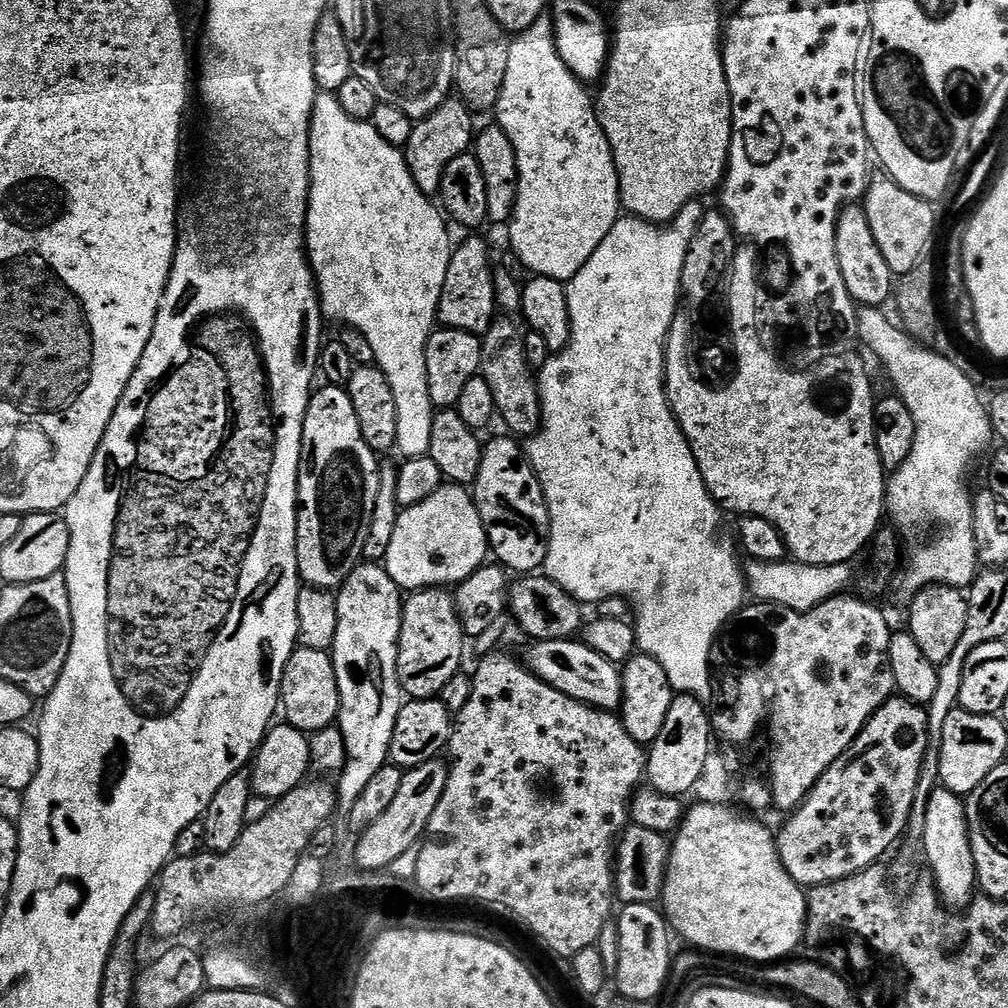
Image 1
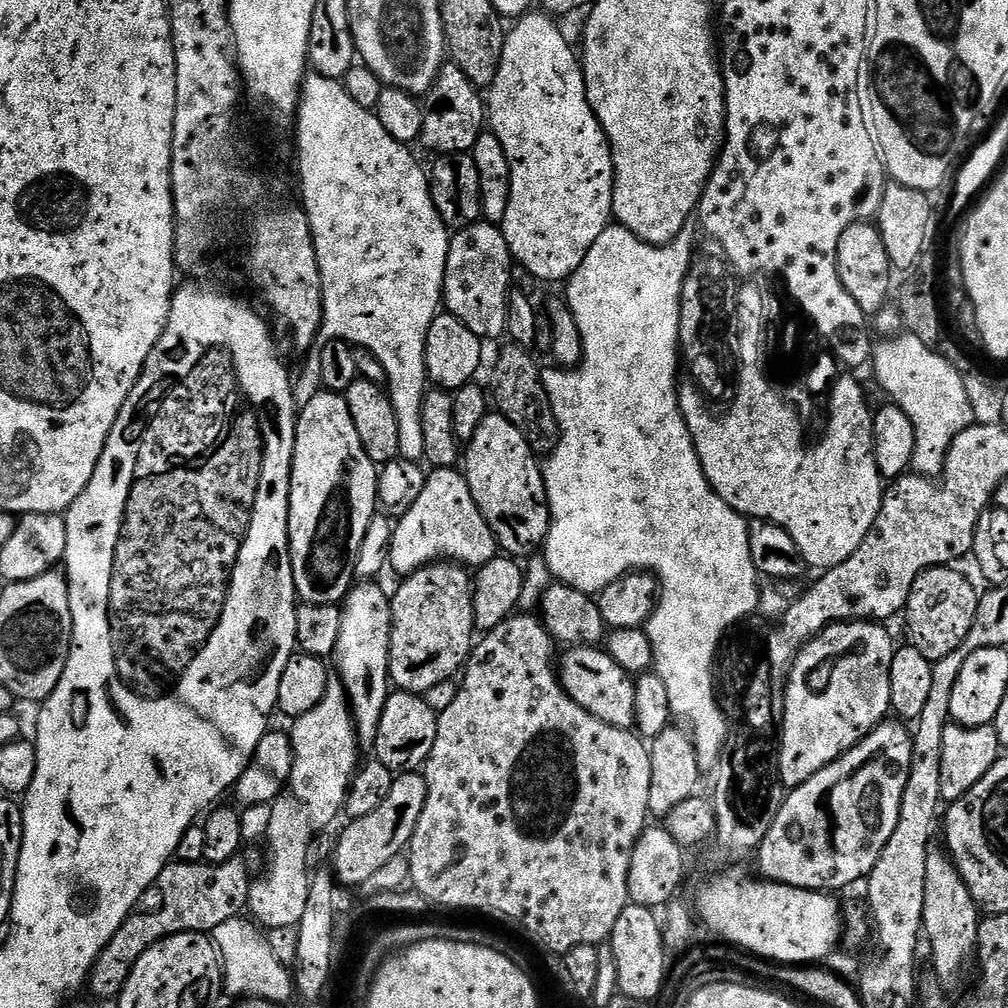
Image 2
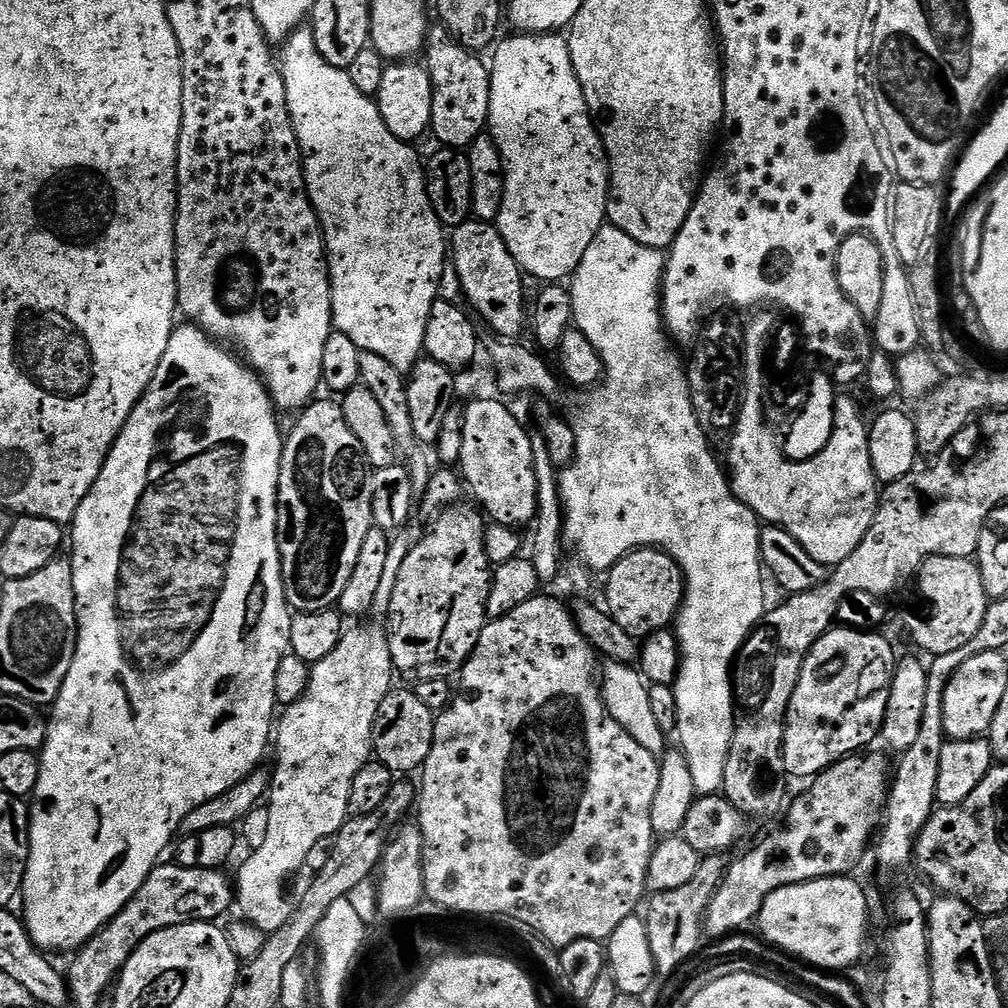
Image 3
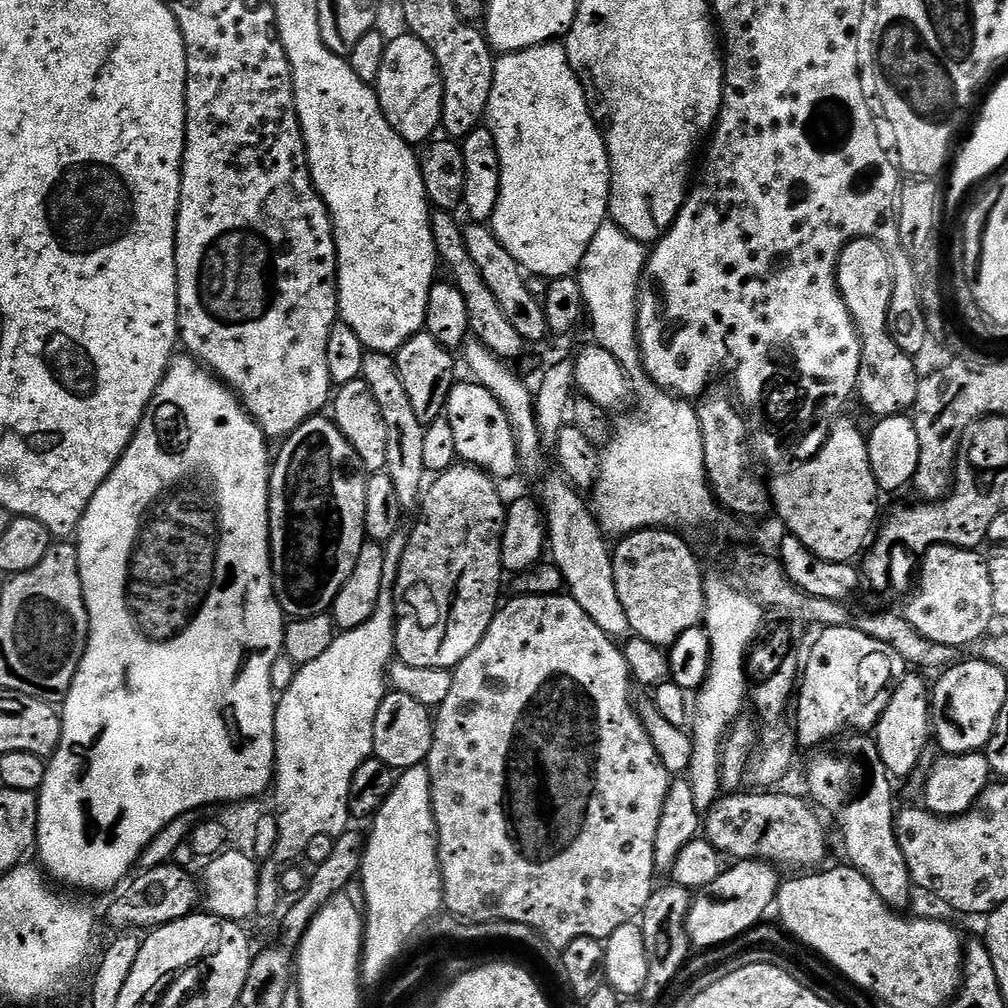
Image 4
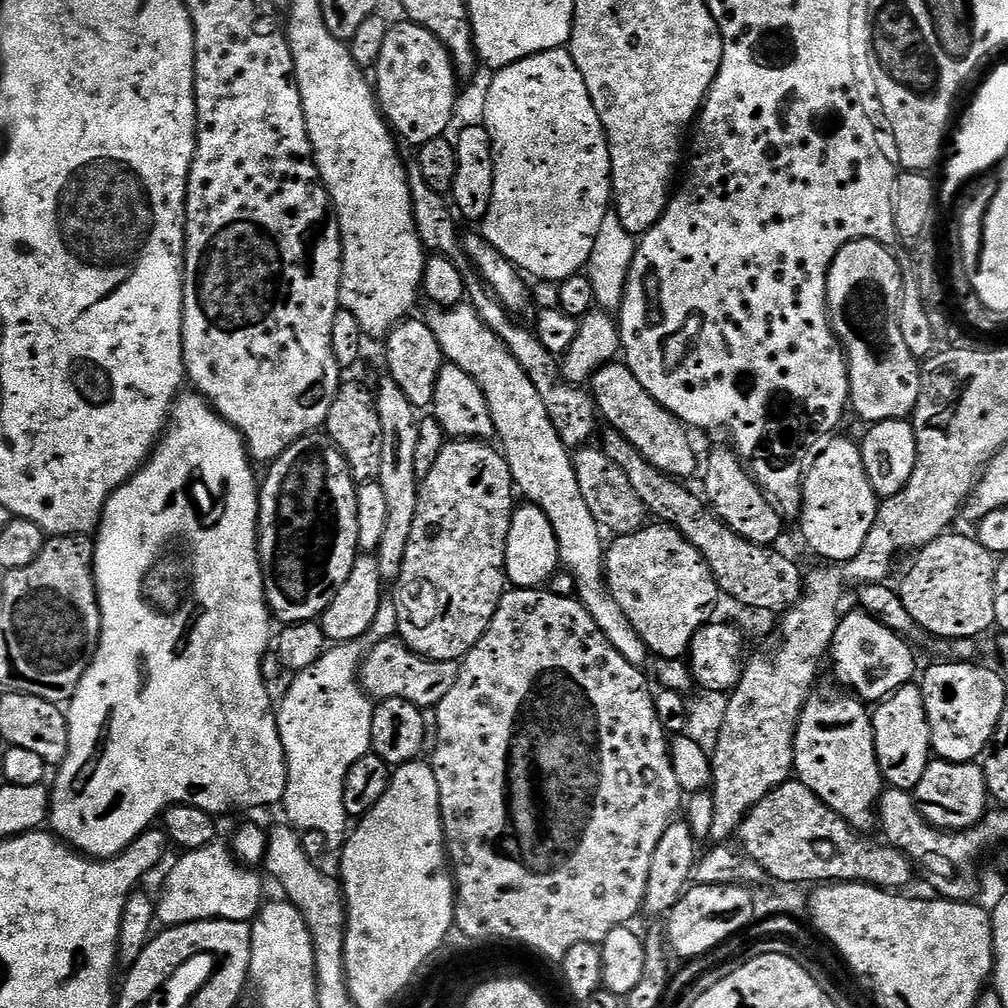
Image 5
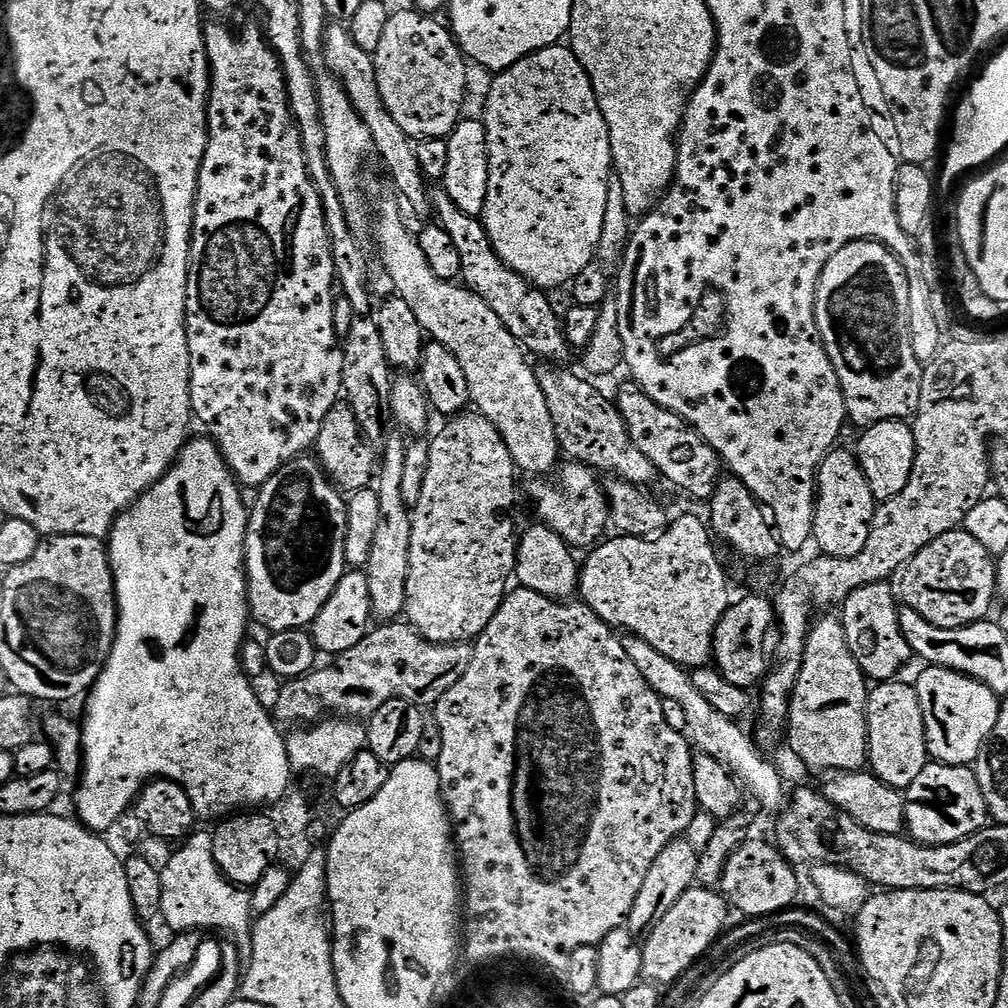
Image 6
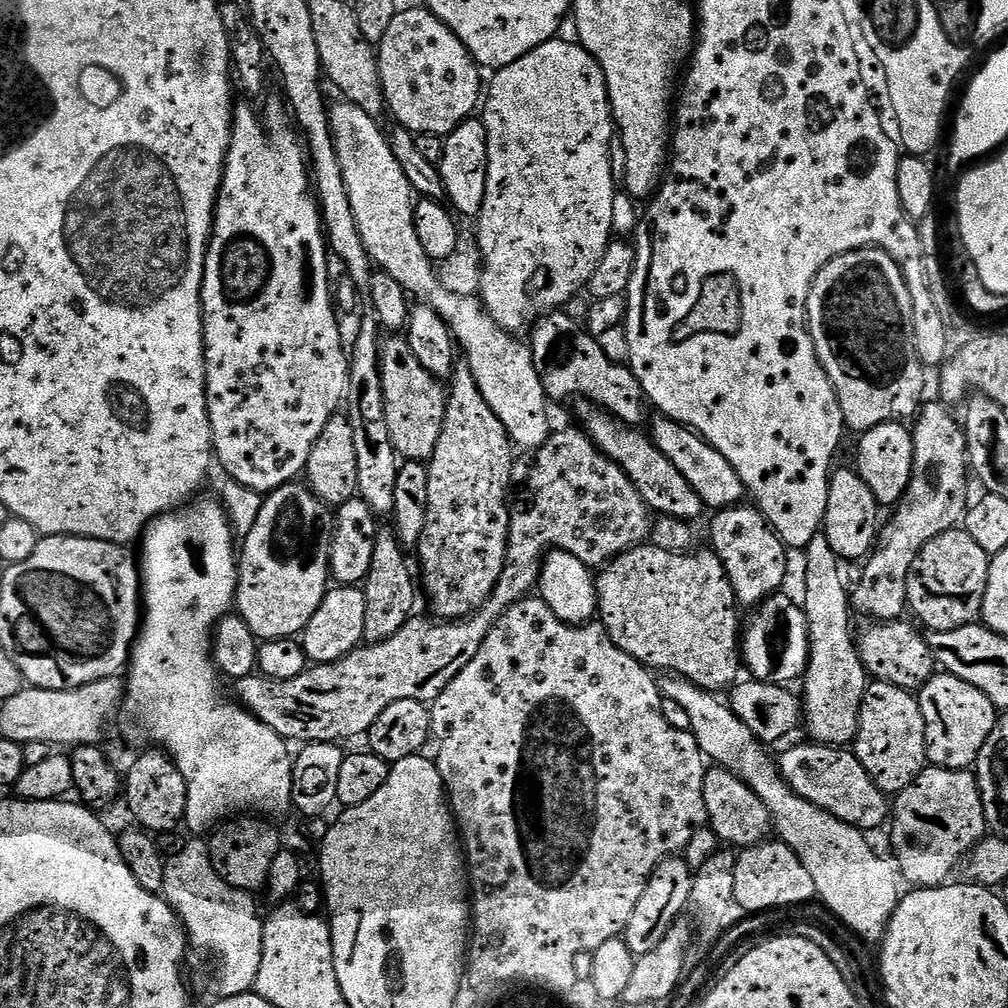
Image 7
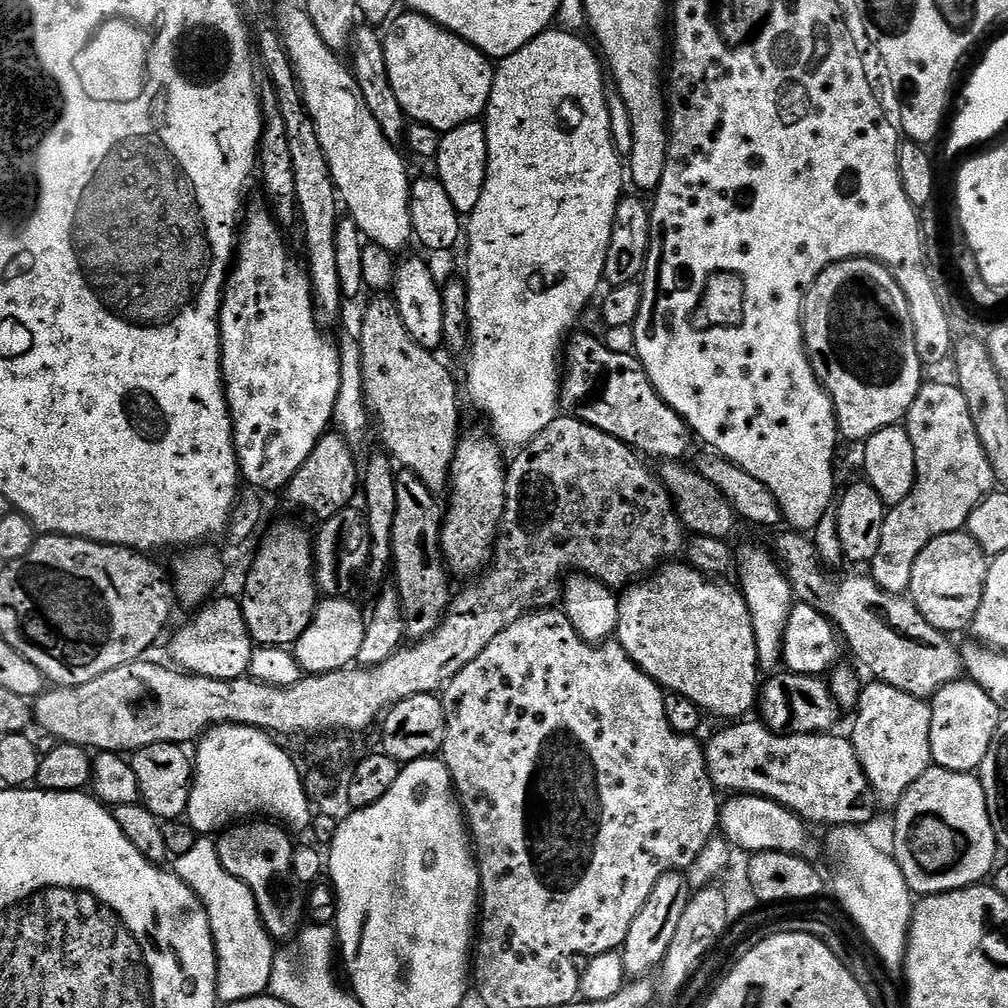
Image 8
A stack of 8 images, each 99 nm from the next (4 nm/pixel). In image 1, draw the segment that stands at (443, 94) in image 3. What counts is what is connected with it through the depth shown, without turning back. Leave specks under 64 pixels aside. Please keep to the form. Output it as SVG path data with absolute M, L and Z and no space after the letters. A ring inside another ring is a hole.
M449 98L445 100L438 110L423 117L413 127L412 137L407 148L403 149L404 157L412 177L418 182L418 186L429 198L435 197L442 186L442 174L454 158L465 155L474 144L474 128L472 132L472 119L474 113L463 100Z

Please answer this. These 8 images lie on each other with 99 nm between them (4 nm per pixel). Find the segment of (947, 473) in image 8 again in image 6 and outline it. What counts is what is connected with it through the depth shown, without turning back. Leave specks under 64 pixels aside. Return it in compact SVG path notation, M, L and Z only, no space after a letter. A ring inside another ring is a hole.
M888 582L862 586L862 590L854 590L854 594L850 594L850 598L846 598L842 605L842 621L849 646L857 658L858 666L872 682L895 681L904 663L914 656L900 625L901 605L892 586Z

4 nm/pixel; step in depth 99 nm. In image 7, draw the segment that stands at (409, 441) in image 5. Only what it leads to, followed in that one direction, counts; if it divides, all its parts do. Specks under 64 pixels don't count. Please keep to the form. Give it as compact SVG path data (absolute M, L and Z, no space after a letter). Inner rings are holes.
M377 531L374 542L374 559L370 562L370 574L365 578L362 591L366 598L366 626L364 644L378 644L394 638L406 622L413 619L418 596L418 580L412 577L412 568L408 565L409 553L396 538L395 531Z

